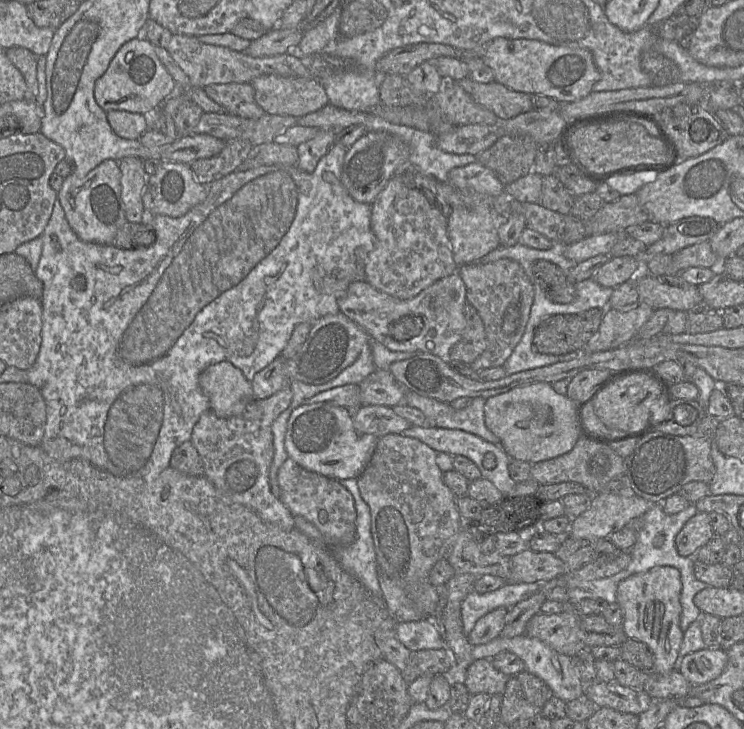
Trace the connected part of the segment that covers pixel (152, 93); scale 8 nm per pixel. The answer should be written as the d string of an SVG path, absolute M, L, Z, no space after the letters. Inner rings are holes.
M135 38L119 48L105 73L96 80L94 99L105 112L120 110L152 114L175 94L176 88L175 81L156 55L154 45L146 38Z

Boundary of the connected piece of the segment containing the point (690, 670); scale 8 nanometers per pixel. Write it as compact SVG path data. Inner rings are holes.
M704 648L684 656L678 670L691 685L699 685L718 678L727 662L722 648Z

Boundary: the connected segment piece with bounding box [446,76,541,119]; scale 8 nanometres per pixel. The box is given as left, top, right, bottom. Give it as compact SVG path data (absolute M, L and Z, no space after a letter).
M468 76L458 81L446 81L446 82L457 82L457 84L461 86L473 98L473 100L476 103L492 111L498 118L501 119L510 119L519 114L531 111L532 109L534 109L533 105L534 95L541 95L541 94L517 92L507 88L506 86L496 81L489 83L479 83L472 80Z

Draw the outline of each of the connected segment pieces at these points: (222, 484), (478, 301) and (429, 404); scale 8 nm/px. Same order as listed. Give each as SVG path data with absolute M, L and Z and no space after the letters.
M290 386L269 398L253 399L241 415L219 418L211 410L204 412L192 430L191 441L204 465L204 476L219 493L232 502L255 511L262 519L282 529L295 528L293 515L273 495L269 483L269 470L274 456L272 424L292 401Z
M499 259L486 264L464 264L457 273L466 286L466 300L480 315L486 333L486 348L472 363L466 364L478 372L485 368L504 366L520 342L534 300L534 286L521 265L511 259Z
M407 391L404 404L422 411L430 425L439 428L460 429L472 433L494 445L500 445L499 438L485 425L483 397L472 398L471 403L463 409L455 409L450 403L427 398L413 391Z

